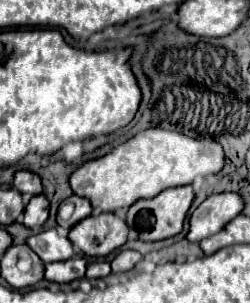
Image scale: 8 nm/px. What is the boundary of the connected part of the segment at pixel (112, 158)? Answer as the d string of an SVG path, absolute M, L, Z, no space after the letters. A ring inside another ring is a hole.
M150 128L118 144L108 154L84 162L70 174L70 188L76 196L88 198L96 212L116 212L140 198L154 198L166 188L192 184L196 176L218 174L224 164L224 150L212 140L194 140L178 132Z

